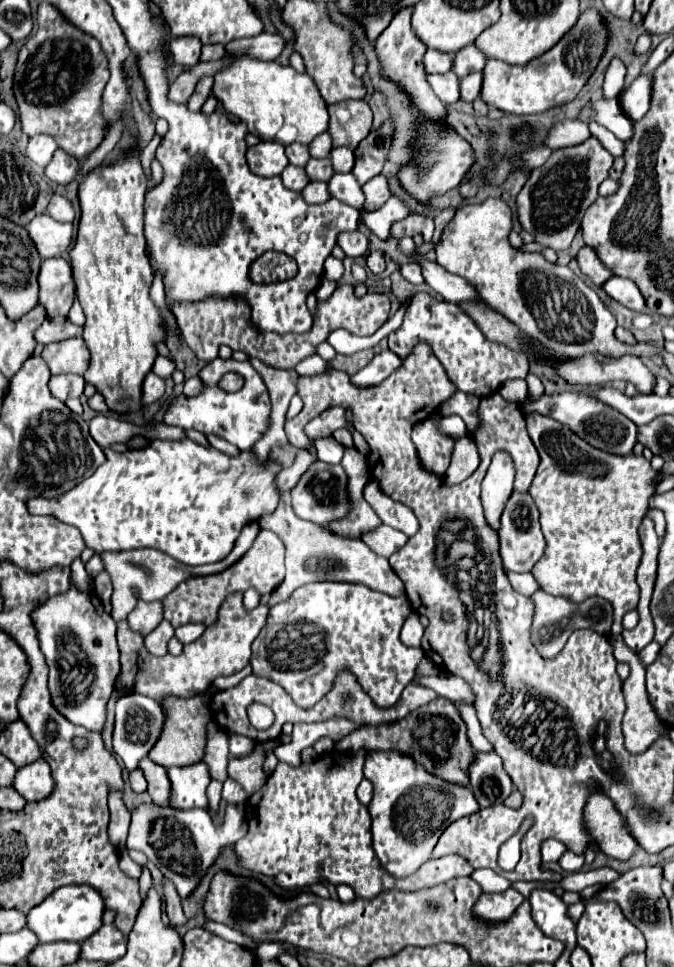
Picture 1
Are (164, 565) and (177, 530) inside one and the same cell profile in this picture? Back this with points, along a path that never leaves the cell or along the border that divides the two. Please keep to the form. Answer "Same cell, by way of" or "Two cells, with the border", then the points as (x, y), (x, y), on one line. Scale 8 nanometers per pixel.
Two cells, with the border (112, 551), (150, 548), (160, 550), (163, 554), (167, 554), (167, 556), (171, 556), (171, 558), (187, 566), (212, 564), (225, 558)

